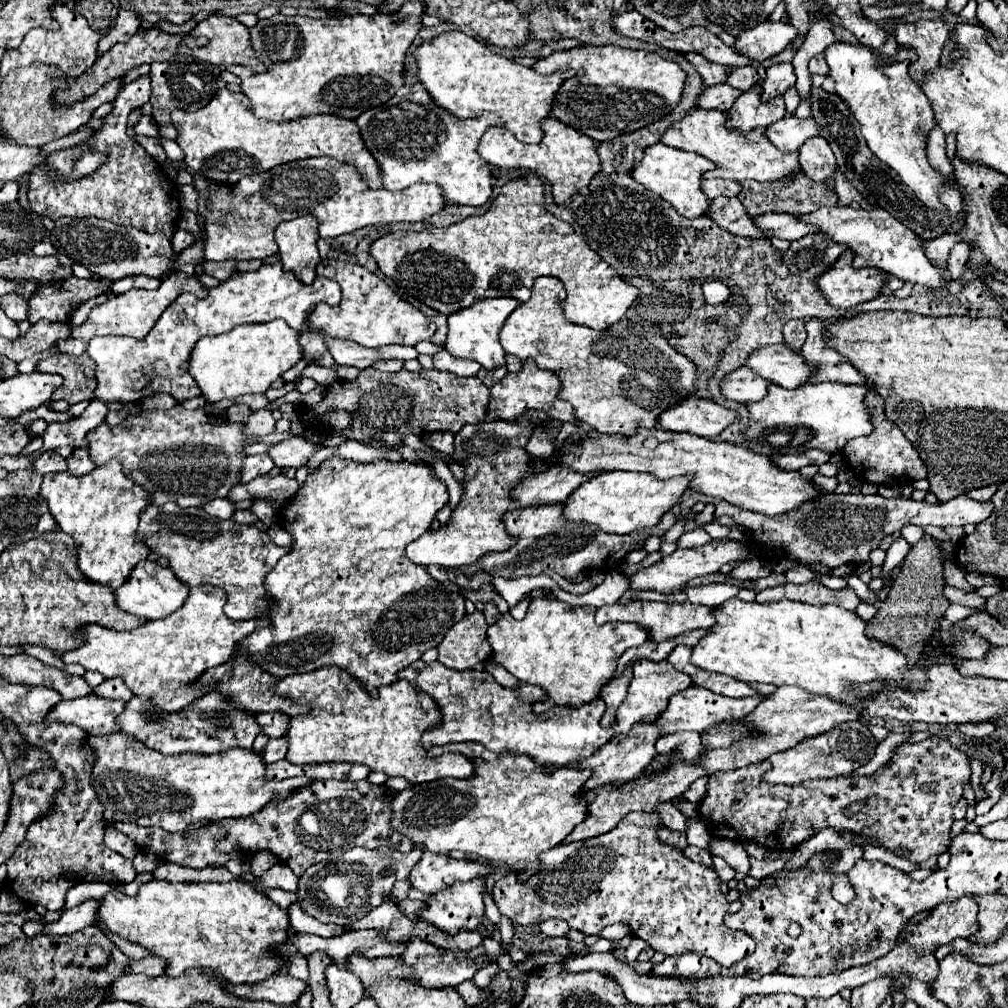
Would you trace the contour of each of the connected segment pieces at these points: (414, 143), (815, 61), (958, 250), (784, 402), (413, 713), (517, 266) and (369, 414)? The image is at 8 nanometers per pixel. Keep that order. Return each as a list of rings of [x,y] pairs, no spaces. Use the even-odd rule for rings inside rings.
[[[419,89],[415,93],[405,93],[405,95],[393,97],[385,105],[379,105],[377,109],[369,109],[369,111],[361,113],[355,119],[355,123],[361,131],[365,147],[375,157],[375,161],[383,173],[383,179],[381,179],[383,189],[399,191],[413,183],[437,183],[447,205],[479,207],[489,201],[491,191],[493,191],[493,177],[491,177],[489,165],[477,155],[477,143],[487,127],[501,123],[501,119],[497,115],[481,113],[479,117],[471,117],[471,119],[455,119],[445,109],[437,107],[425,89]]]
[[[819,53],[817,57],[813,57],[813,59],[809,61],[809,73],[811,73],[811,75],[815,75],[815,73],[819,73],[819,75],[829,75],[829,65],[825,65],[825,53]]]
[[[957,243],[949,255],[949,271],[953,281],[959,281],[959,283],[963,281],[967,259],[969,259],[969,247],[965,243]]]
[[[805,383],[797,389],[769,385],[767,397],[757,403],[745,403],[749,425],[741,435],[753,453],[765,453],[769,457],[775,453],[803,453],[809,449],[841,453],[849,439],[869,435],[873,431],[869,411],[863,405],[865,393],[865,385],[843,383]]]
[[[323,667],[313,673],[293,675],[281,679],[273,693],[285,699],[293,699],[293,703],[309,703],[311,711],[305,715],[297,715],[291,719],[285,739],[289,741],[289,749],[285,759],[291,763],[333,763],[333,761],[353,761],[369,767],[371,771],[383,771],[387,777],[403,777],[411,783],[425,783],[443,777],[469,779],[473,775],[473,765],[465,755],[445,753],[441,757],[427,757],[421,745],[421,733],[441,721],[437,705],[425,693],[417,691],[409,681],[395,681],[393,685],[385,685],[379,689],[377,697],[371,697],[361,683],[349,677],[345,671],[337,667]]]
[[[525,175],[521,179],[505,183],[501,187],[501,193],[493,201],[493,207],[489,207],[485,215],[471,215],[461,223],[433,231],[387,233],[371,245],[371,255],[377,261],[381,273],[395,281],[395,285],[407,297],[413,297],[415,301],[425,303],[443,315],[469,307],[475,299],[481,297],[515,297],[519,301],[527,301],[527,297],[531,295],[533,281],[539,275],[553,275],[563,281],[567,291],[567,297],[561,303],[565,319],[591,329],[607,329],[625,315],[625,311],[639,293],[633,285],[625,283],[579,237],[569,223],[553,217],[543,207],[543,183],[537,179],[537,175]]]
[[[373,367],[363,369],[355,381],[335,381],[325,391],[323,399],[317,405],[303,407],[303,425],[305,429],[321,431],[327,429],[325,413],[329,411],[347,411],[351,415],[351,427],[341,431],[345,439],[357,441],[377,441],[385,445],[403,443],[405,435],[425,437],[433,431],[457,433],[463,425],[483,423],[489,401],[489,389],[477,377],[459,377],[447,371],[427,371],[409,373],[381,373]]]

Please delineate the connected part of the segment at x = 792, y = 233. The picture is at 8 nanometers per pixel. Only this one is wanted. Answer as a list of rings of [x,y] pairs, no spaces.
[[[767,213],[761,217],[753,217],[753,221],[757,221],[757,227],[765,235],[789,239],[789,241],[795,241],[807,233],[817,233],[817,229],[813,225],[801,223],[801,221],[797,221],[795,215],[789,215],[789,213],[781,213],[781,215],[779,213]]]

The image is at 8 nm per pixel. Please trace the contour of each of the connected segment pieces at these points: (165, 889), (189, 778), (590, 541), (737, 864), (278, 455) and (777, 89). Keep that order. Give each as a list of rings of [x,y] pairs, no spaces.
[[[149,881],[141,883],[135,897],[119,891],[119,883],[109,883],[111,891],[99,901],[97,927],[115,933],[135,945],[145,947],[151,955],[167,961],[167,975],[181,977],[189,969],[201,969],[213,973],[227,983],[257,983],[281,969],[281,961],[269,951],[271,945],[287,939],[289,915],[285,909],[275,905],[267,895],[251,889],[245,881],[227,883],[173,883],[173,881]]]
[[[121,733],[89,737],[83,745],[95,755],[91,781],[107,821],[129,821],[143,827],[155,825],[171,833],[201,827],[217,819],[249,817],[275,795],[285,799],[293,789],[311,783],[307,777],[267,783],[265,763],[253,749],[235,747],[215,755],[179,753],[165,757]]]
[[[541,505],[541,507],[527,507],[527,509],[515,509],[513,513],[505,513],[505,531],[515,539],[513,547],[509,547],[503,553],[487,553],[481,557],[481,561],[465,567],[457,567],[453,571],[471,577],[481,571],[493,577],[503,579],[519,579],[523,575],[541,575],[547,571],[559,573],[567,581],[575,581],[577,575],[585,567],[613,567],[619,561],[627,557],[629,551],[643,547],[647,535],[663,533],[669,527],[675,525],[675,513],[667,513],[661,523],[653,529],[639,529],[627,535],[609,535],[601,533],[601,529],[595,529],[593,525],[585,523],[569,523],[563,517],[563,505]]]
[[[712,837],[710,847],[712,855],[723,857],[736,872],[748,874],[750,870],[749,856],[741,842]]]
[[[291,437],[281,443],[273,443],[267,451],[267,455],[273,459],[277,467],[295,467],[295,469],[299,465],[305,465],[313,453],[315,447],[303,437]]]
[[[777,63],[765,69],[765,79],[761,83],[761,99],[769,101],[773,95],[785,93],[787,87],[795,85],[795,73],[791,63]]]

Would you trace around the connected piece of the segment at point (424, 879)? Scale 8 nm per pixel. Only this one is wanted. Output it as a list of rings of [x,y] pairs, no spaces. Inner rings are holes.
[[[425,851],[421,861],[411,869],[409,883],[423,893],[437,893],[455,881],[471,881],[477,875],[489,875],[489,867],[477,861],[457,861],[445,855]]]

